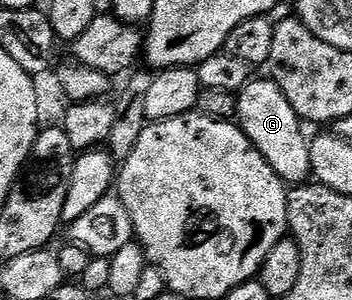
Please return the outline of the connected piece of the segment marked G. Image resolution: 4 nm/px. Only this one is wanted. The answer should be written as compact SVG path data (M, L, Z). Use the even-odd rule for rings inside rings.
M255 77L243 90L238 91L238 113L236 121L252 140L252 144L268 160L268 164L278 173L283 182L287 184L302 184L311 177L310 144L311 139L306 138L304 123L298 117L296 108L288 104L288 96L280 92L280 88L269 77Z

